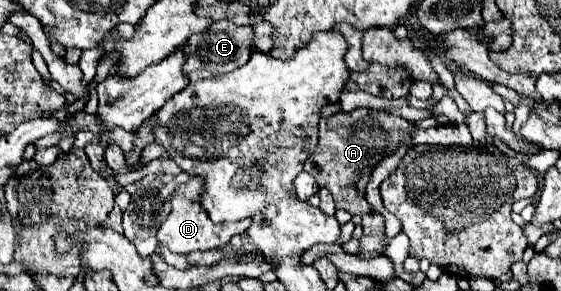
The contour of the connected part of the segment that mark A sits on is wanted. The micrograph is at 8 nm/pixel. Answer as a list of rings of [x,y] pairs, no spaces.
[[[355,108],[353,112],[337,112],[329,118],[319,120],[319,144],[317,150],[311,154],[309,162],[315,168],[305,168],[321,188],[327,188],[333,194],[333,200],[337,208],[347,210],[349,214],[357,214],[363,218],[363,238],[359,240],[359,258],[375,258],[383,254],[387,246],[387,234],[385,234],[385,218],[371,208],[371,204],[365,200],[365,194],[359,194],[357,184],[359,180],[371,172],[371,166],[377,166],[383,158],[397,152],[397,148],[407,140],[411,140],[411,146],[417,144],[463,144],[469,146],[473,142],[467,124],[447,124],[447,126],[435,126],[435,128],[413,128],[411,122],[393,116],[385,110],[373,110],[373,108]]]

